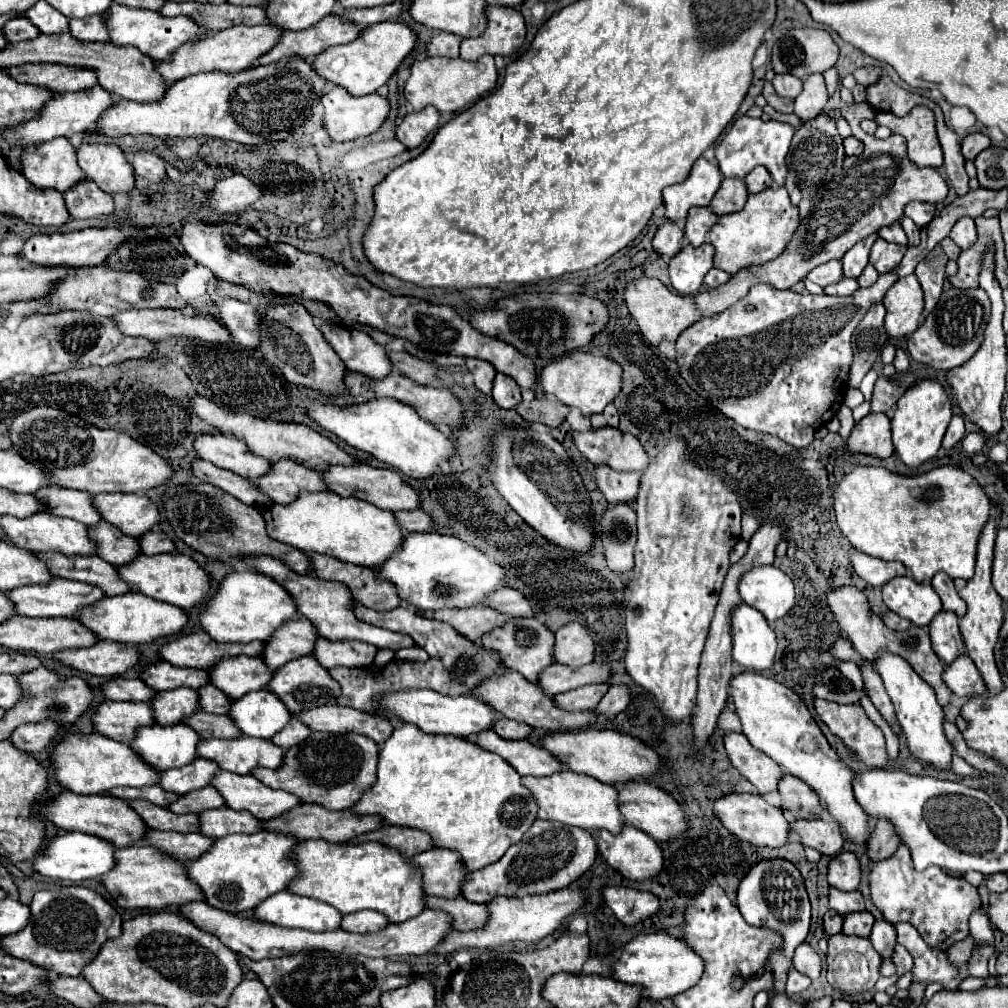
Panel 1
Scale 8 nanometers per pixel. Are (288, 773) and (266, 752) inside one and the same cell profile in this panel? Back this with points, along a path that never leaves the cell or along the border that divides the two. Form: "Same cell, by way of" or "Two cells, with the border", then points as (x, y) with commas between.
Two cells, with the border (251, 774), (251, 772), (254, 769), (262, 767), (273, 770), (279, 769), (283, 765), (285, 752)

